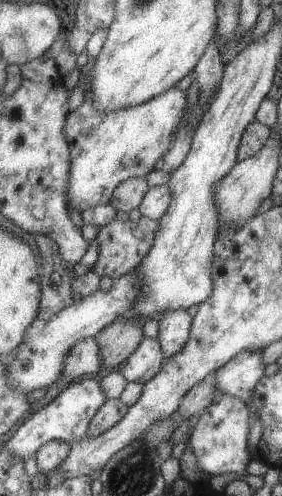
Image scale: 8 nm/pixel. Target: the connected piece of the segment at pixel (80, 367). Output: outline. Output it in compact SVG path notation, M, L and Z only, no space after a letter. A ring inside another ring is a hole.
M93 337L80 339L69 350L67 359L64 359L62 374L73 379L82 379L83 375L98 373L101 367L100 349Z

